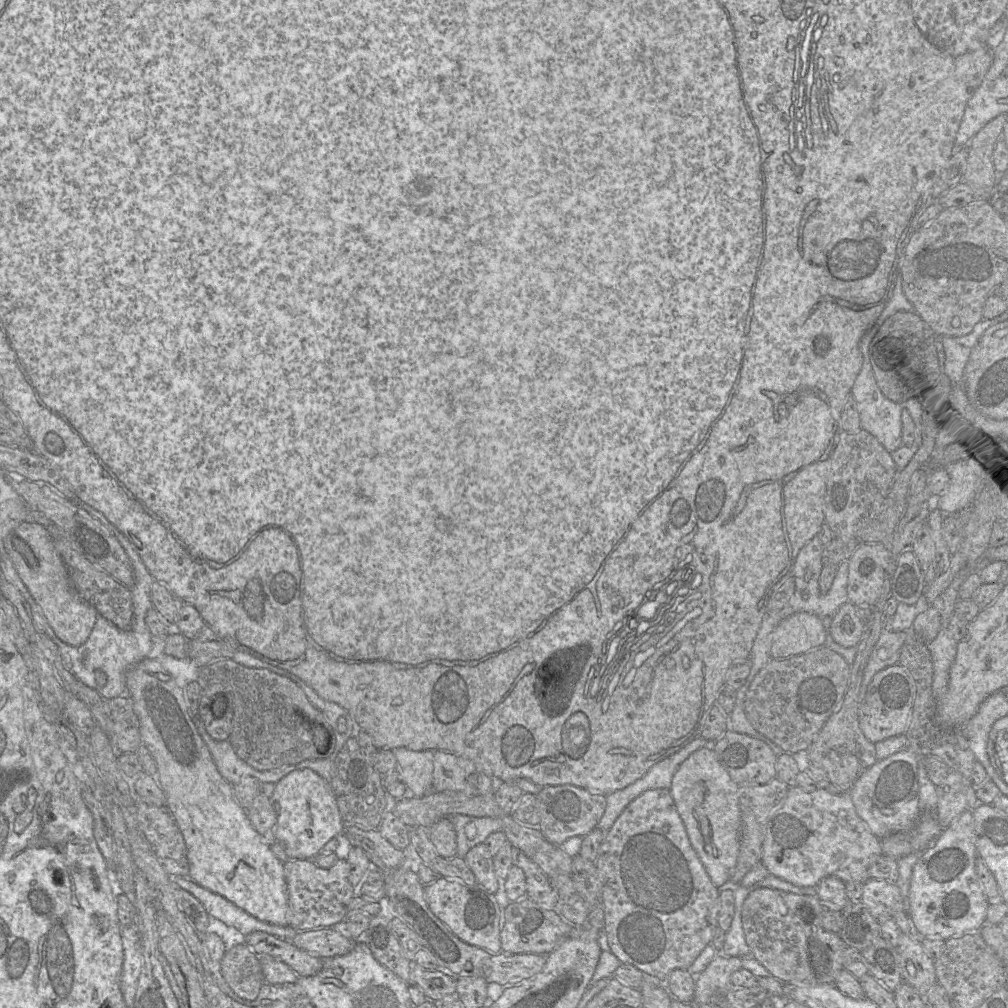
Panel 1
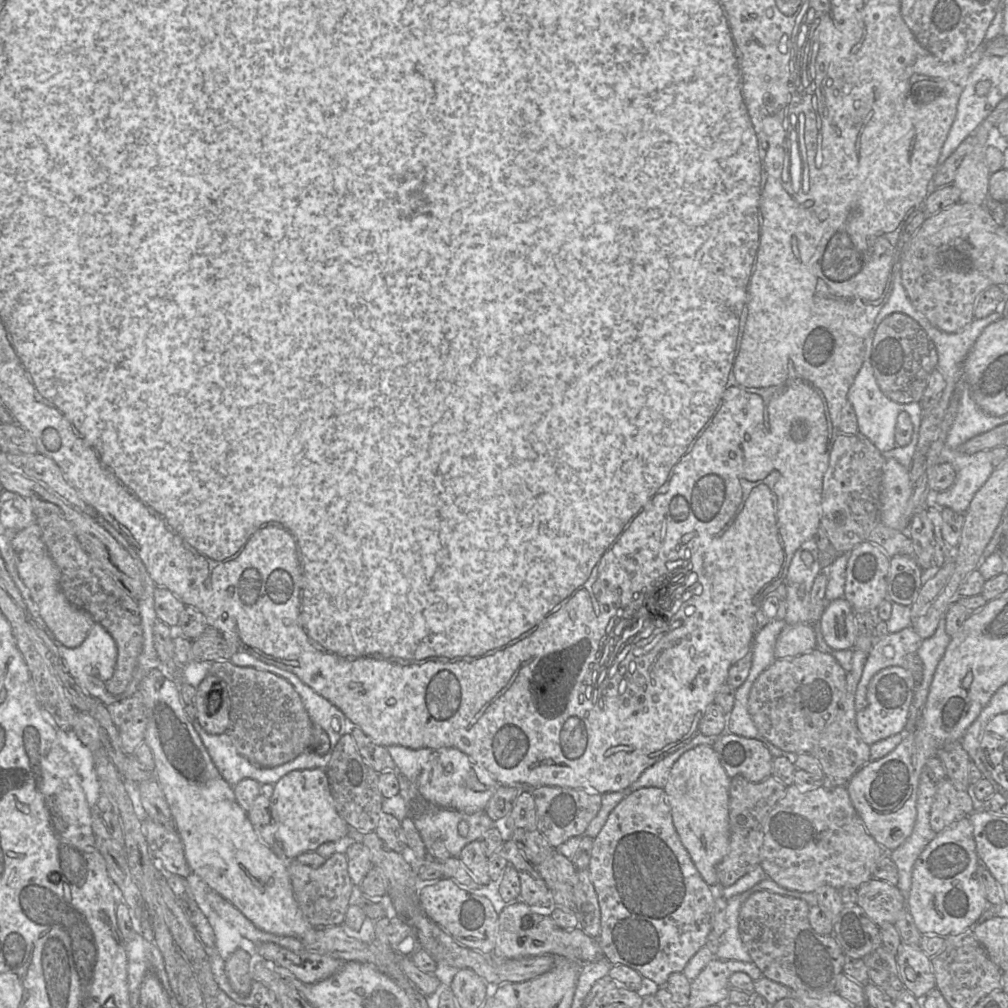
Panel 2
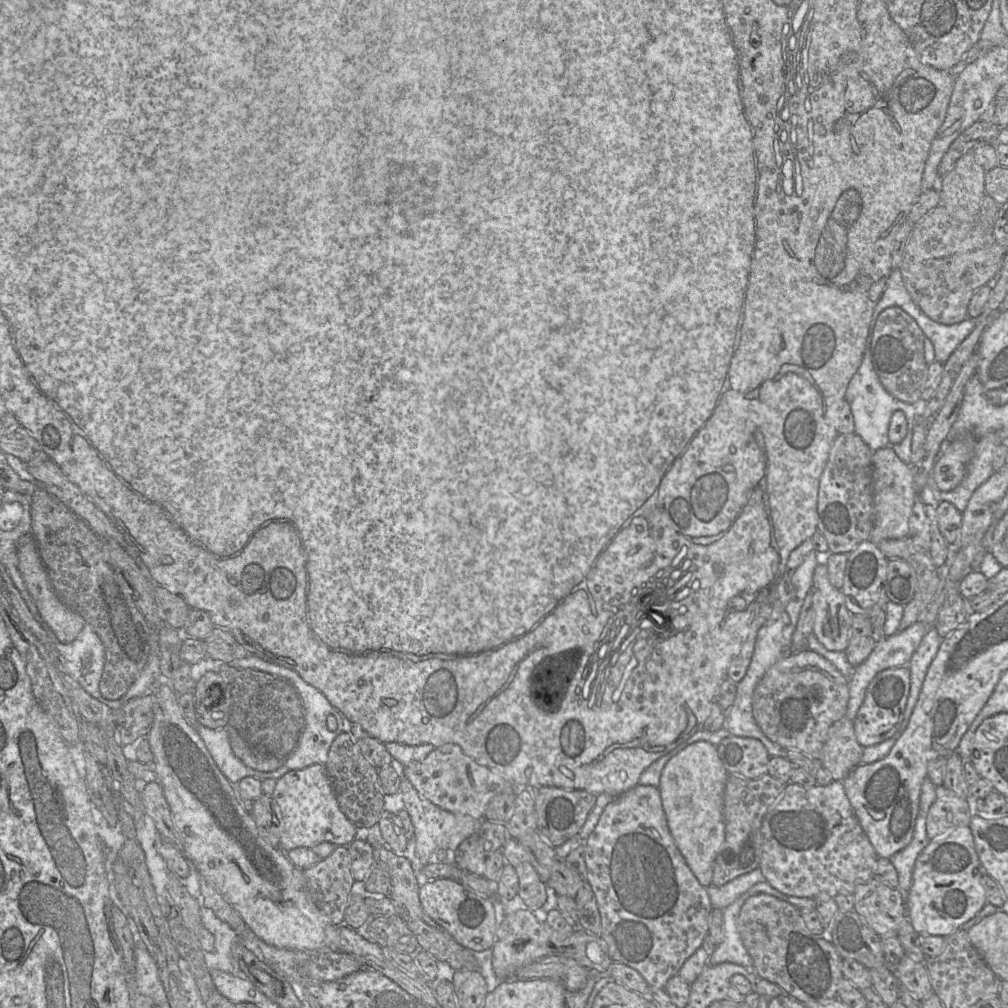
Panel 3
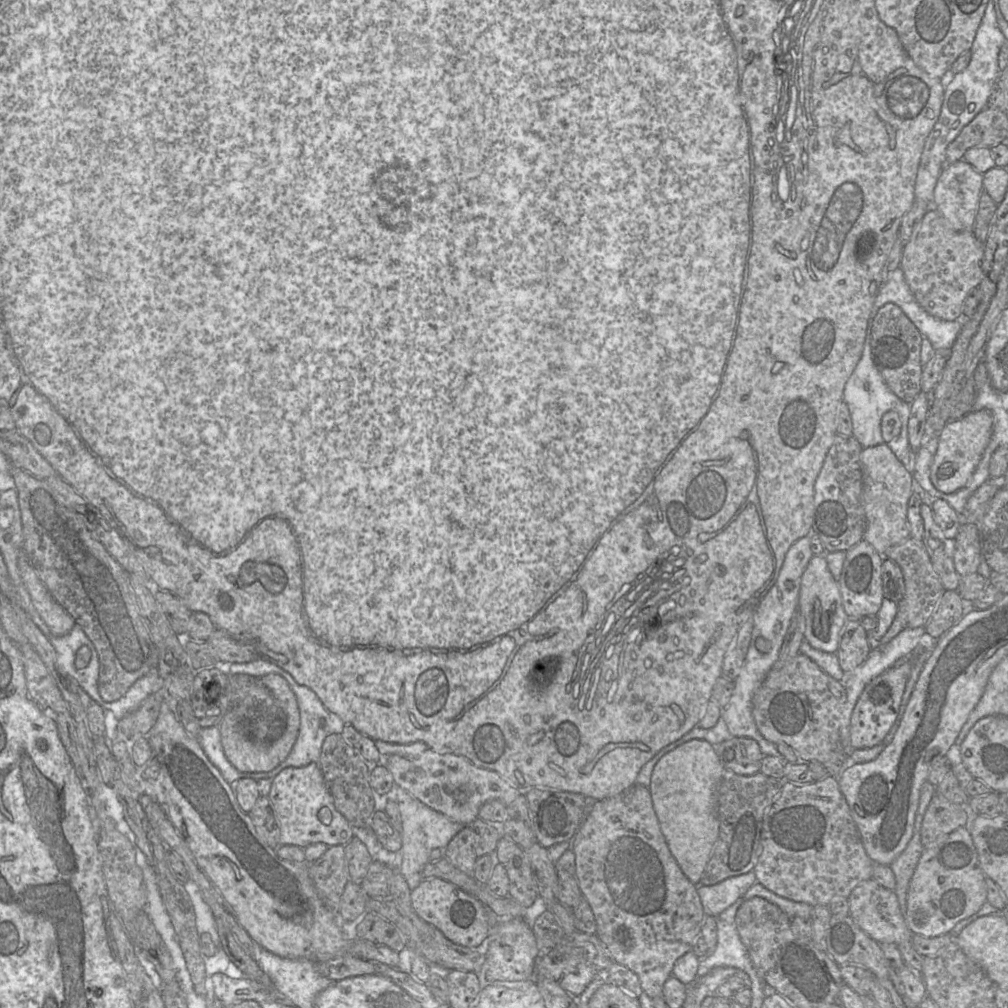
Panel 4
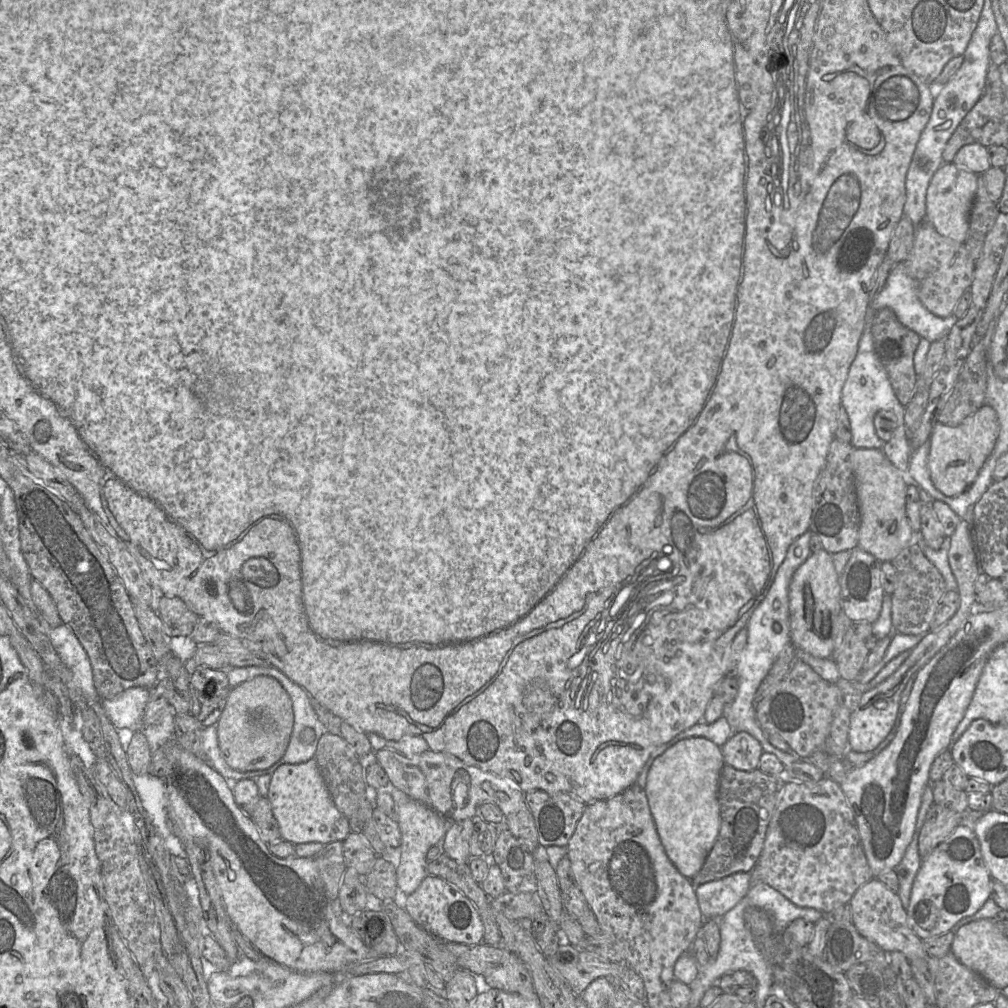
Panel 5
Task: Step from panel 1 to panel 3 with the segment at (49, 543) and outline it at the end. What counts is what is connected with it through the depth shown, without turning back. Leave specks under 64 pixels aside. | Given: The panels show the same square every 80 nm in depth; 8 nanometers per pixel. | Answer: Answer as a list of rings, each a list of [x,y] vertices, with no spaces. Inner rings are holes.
[[[32,534],[26,535],[20,539],[17,546],[17,559],[18,570],[24,585],[44,622],[61,643],[68,644],[73,642],[85,627],[86,622],[82,616],[63,604],[55,594],[50,583],[48,572],[42,562],[36,541]]]

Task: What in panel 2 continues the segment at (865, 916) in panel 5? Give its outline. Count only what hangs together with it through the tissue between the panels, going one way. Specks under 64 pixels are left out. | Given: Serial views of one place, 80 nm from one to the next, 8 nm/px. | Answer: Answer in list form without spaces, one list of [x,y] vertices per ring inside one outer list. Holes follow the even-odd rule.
[[[872,878],[857,888],[857,905],[878,926],[895,923],[905,909],[905,900],[897,886]]]

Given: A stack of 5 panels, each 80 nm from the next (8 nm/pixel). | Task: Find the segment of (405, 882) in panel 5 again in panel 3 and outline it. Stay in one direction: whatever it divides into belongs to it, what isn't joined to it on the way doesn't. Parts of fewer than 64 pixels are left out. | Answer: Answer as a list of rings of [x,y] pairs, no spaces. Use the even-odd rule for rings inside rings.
[[[402,775],[400,776],[400,785],[398,792],[401,793],[404,809],[407,811],[414,828],[414,856],[412,853],[408,854],[406,850],[403,854],[410,861],[412,870],[416,878],[421,878],[421,870],[424,866],[426,866],[427,864],[433,864],[429,862],[429,859],[436,850],[446,850],[448,852],[453,852],[462,841],[476,834],[481,825],[482,820],[472,818],[468,815],[452,813],[432,804],[431,802],[423,798],[415,790],[412,784]]]

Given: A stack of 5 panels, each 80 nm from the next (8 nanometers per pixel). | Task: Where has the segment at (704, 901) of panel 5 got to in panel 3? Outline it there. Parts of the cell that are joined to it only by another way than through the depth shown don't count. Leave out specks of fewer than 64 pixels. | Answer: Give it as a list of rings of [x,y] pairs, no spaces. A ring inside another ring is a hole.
[[[758,868],[727,882],[722,886],[705,887],[713,908],[725,909],[756,883],[764,881]]]

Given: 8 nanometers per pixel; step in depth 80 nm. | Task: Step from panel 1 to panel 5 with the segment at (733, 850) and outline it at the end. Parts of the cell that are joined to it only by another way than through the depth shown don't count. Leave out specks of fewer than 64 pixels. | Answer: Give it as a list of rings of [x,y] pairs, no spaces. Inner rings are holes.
[[[704,737],[678,741],[653,761],[645,793],[665,852],[677,870],[691,880],[702,868],[720,827],[718,788],[725,765],[721,747]]]

